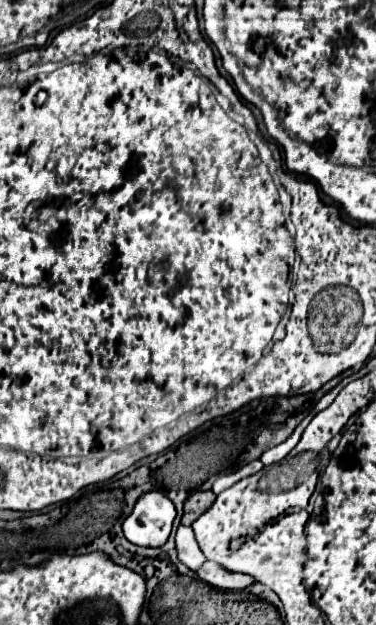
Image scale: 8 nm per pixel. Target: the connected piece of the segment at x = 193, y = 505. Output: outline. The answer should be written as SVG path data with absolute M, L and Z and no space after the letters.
M198 491L194 495L190 495L184 503L184 517L182 517L182 525L192 525L204 511L208 511L214 503L216 495L212 491Z

